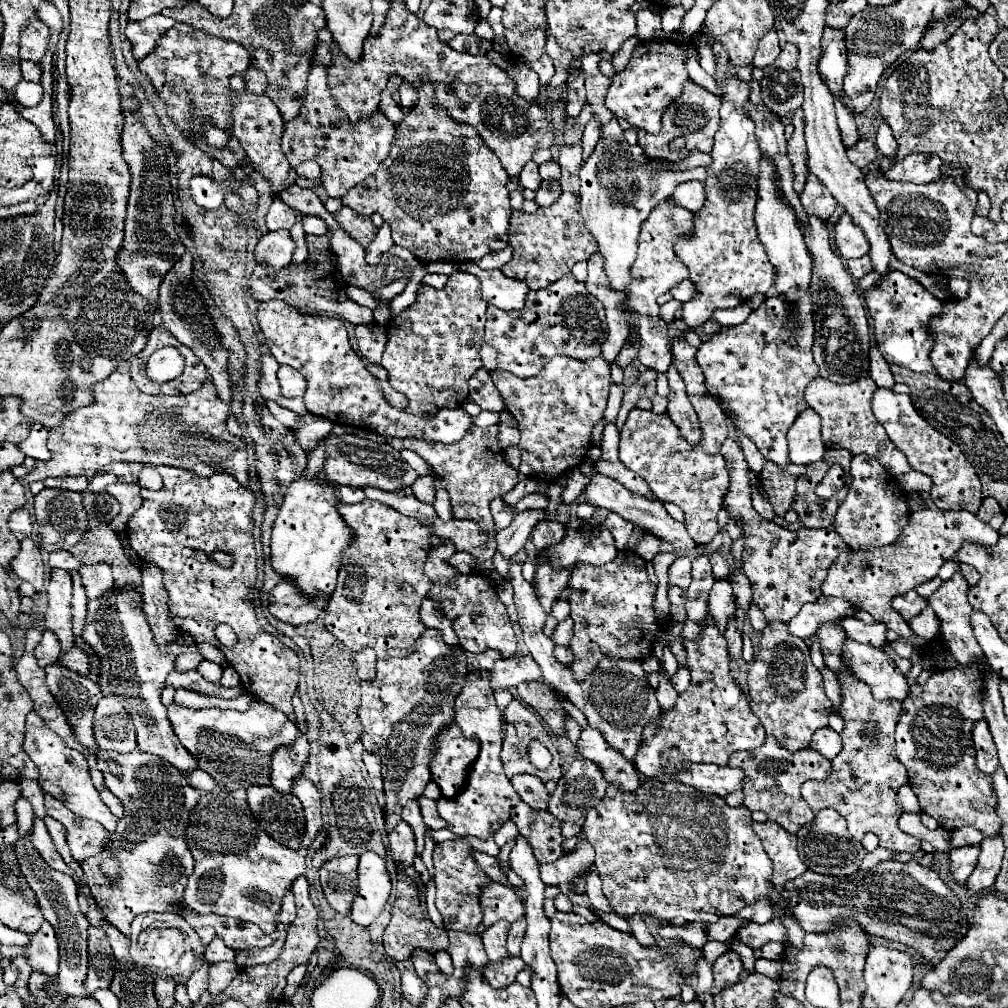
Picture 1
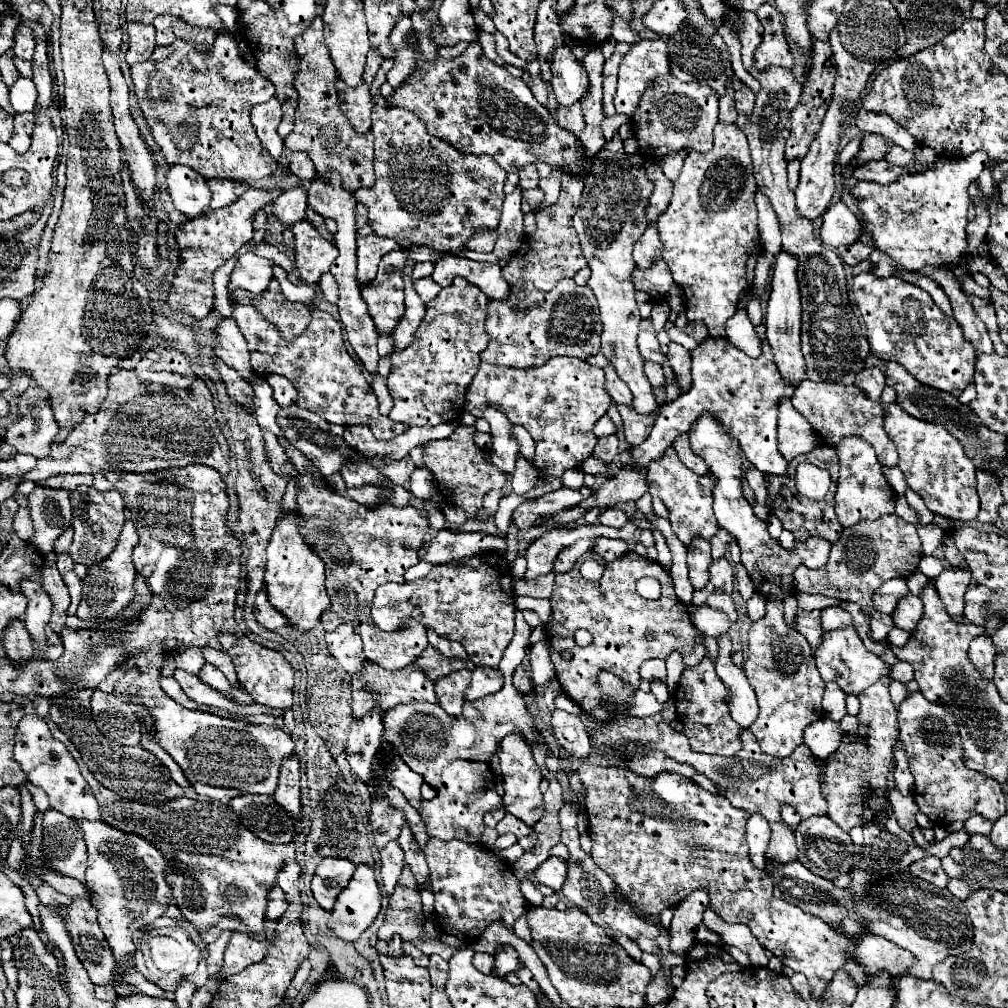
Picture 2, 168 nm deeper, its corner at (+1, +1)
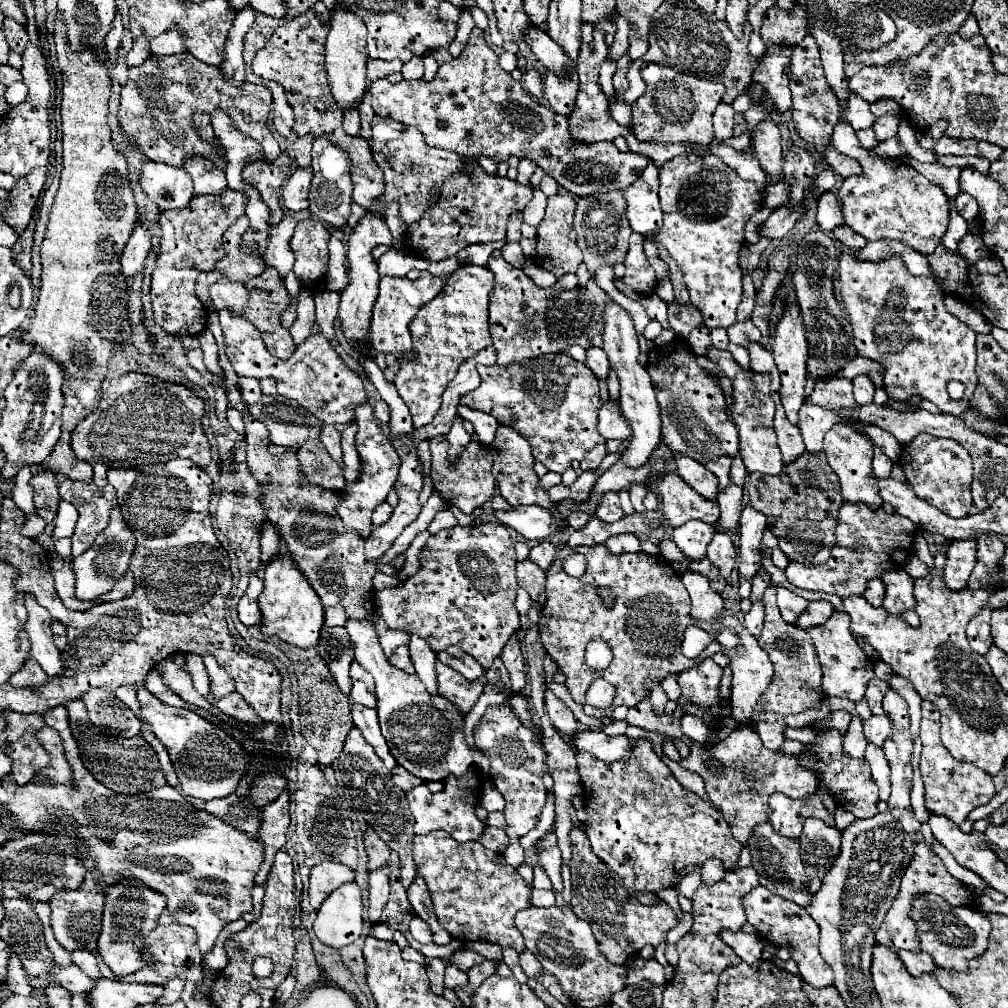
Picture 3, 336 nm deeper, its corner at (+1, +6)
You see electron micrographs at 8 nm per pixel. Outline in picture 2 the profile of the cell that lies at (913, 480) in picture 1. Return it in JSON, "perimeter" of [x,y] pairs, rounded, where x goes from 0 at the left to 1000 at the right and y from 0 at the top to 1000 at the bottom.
{"perimeter":[[[876,462],[876,470],[878,470],[878,474],[880,474],[880,478],[886,482],[886,486],[894,492],[896,488],[898,488],[898,472],[896,472],[896,468],[890,464],[890,462],[886,462],[886,464],[880,464],[880,462]]]}

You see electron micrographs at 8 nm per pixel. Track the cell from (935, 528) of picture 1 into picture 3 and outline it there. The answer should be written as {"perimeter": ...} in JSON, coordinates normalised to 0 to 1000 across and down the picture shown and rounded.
{"perimeter":[[[836,499],[830,511],[830,533],[850,533],[850,543],[840,541],[828,541],[824,545],[824,553],[816,561],[797,561],[793,557],[785,557],[779,564],[783,578],[795,584],[809,584],[818,588],[828,588],[832,592],[842,590],[856,590],[860,584],[860,578],[866,572],[874,572],[874,568],[880,568],[880,564],[892,564],[898,561],[900,553],[906,547],[906,533],[908,533],[908,521],[900,517],[900,513],[892,509],[878,509],[876,505],[864,507],[856,499]]]}

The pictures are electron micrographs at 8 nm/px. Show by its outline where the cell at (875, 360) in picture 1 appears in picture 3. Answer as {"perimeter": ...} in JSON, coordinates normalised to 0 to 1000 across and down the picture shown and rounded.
{"perimeter":[[[848,374],[846,390],[848,390],[848,398],[852,402],[862,402],[866,398],[866,390],[868,390],[868,382],[866,382],[864,374]]]}

